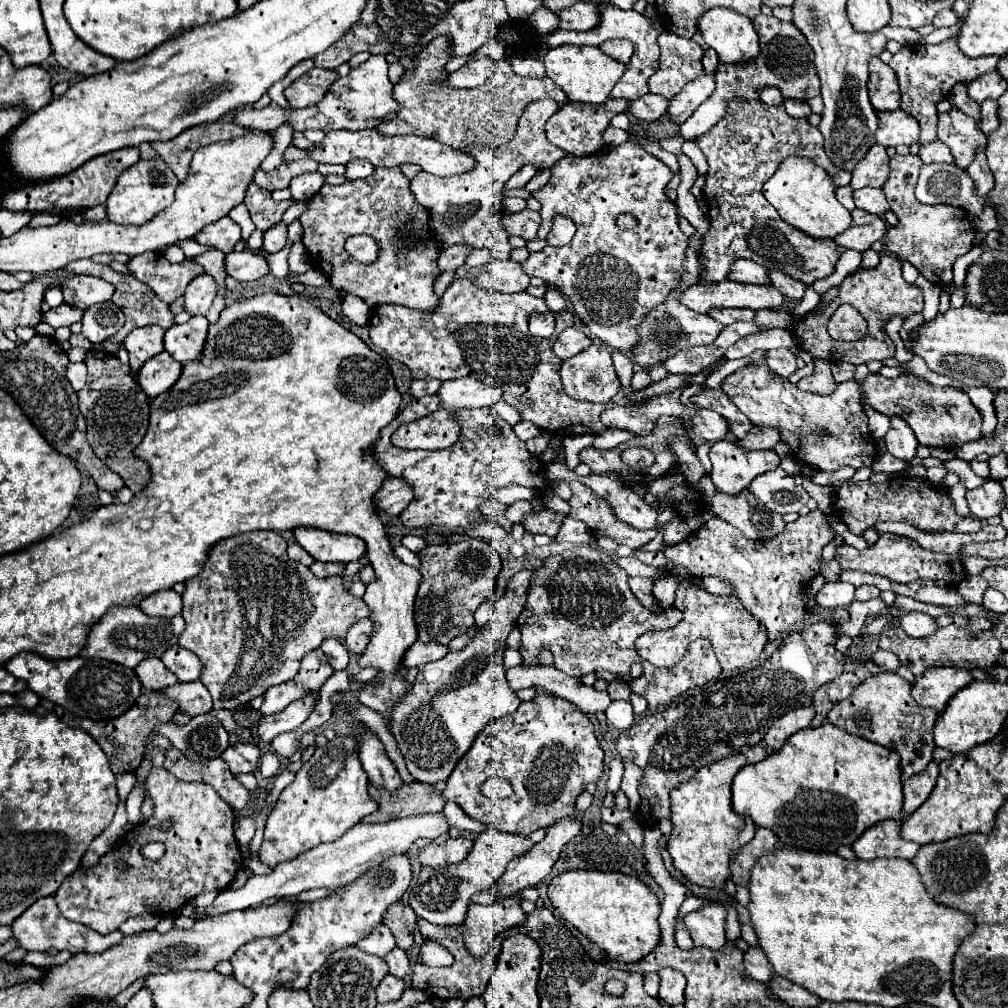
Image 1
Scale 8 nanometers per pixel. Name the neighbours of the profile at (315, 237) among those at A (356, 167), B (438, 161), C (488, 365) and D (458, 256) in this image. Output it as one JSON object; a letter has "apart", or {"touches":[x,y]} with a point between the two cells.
{"A":{"touches":[364,177]},"B":{"touches":[387,166]},"C":{"touches":[407,306]},"D":{"touches":[438,259]}}

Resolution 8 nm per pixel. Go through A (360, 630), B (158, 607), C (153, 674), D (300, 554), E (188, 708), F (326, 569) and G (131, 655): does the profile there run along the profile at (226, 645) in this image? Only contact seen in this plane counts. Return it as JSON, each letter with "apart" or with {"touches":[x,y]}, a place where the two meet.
{"A":{"touches":[354,624]},"B":{"touches":[181,604]},"C":"apart","D":{"touches":[295,560]},"E":{"touches":[208,692]},"F":{"touches":[320,577]},"G":{"touches":[184,627]}}

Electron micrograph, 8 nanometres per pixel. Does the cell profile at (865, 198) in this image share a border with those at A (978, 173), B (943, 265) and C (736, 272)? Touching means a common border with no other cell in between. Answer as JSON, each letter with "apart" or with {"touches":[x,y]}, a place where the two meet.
{"A":"apart","B":{"touches":[886,198]},"C":"apart"}

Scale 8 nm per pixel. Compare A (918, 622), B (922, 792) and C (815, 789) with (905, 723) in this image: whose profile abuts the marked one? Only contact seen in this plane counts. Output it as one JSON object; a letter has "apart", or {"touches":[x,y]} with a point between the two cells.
{"A":"apart","B":{"touches":[918,772]},"C":{"touches":[872,742]}}

